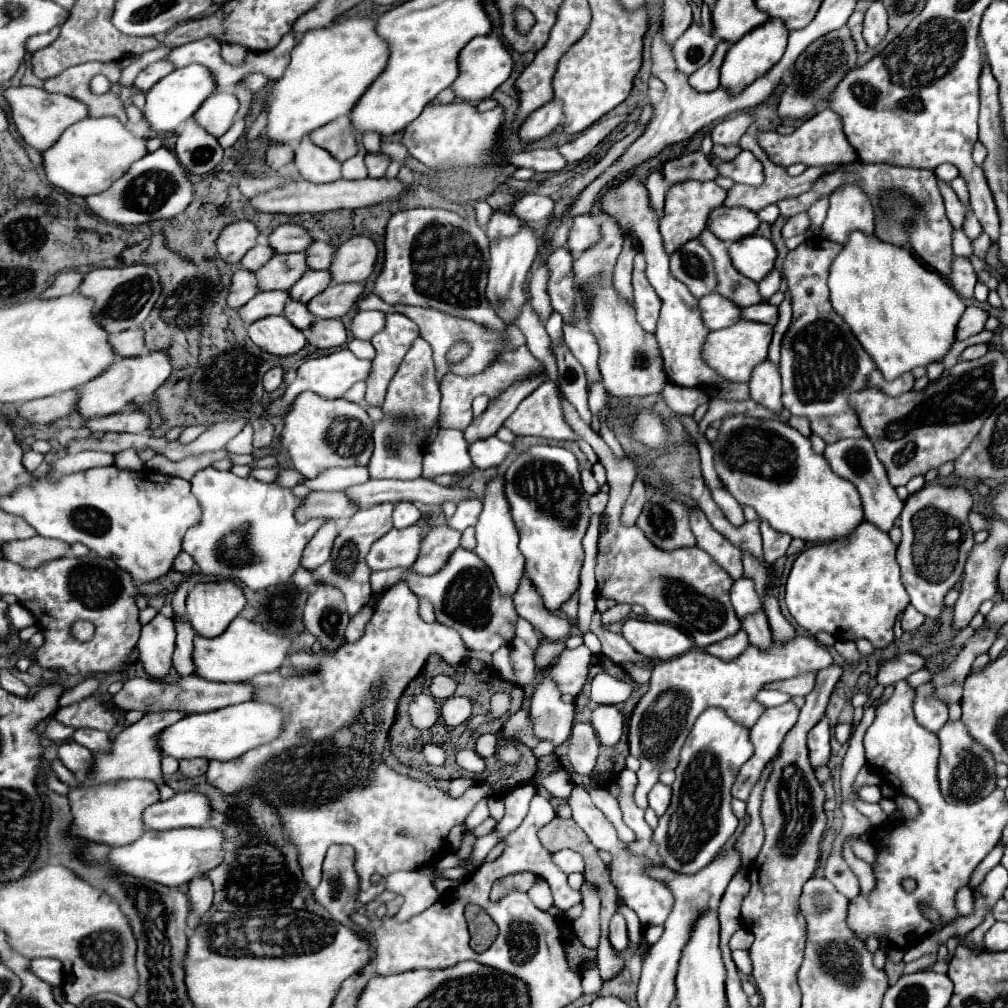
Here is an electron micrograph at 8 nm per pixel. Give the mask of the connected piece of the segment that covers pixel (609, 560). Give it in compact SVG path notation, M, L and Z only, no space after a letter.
M565 399L563 409L567 415L567 423L575 425L575 433L581 435L599 455L599 461L607 471L607 483L611 485L609 503L603 511L607 515L607 527L599 535L597 543L595 575L599 595L615 599L617 603L641 605L653 621L675 625L701 649L735 635L741 629L741 621L739 617L735 617L735 609L729 601L729 589L733 585L731 575L697 545L663 551L651 545L651 541L643 535L639 527L623 527L619 523L621 505L625 503L637 477L633 463L629 459L615 459L605 441L587 423L581 421L575 407Z

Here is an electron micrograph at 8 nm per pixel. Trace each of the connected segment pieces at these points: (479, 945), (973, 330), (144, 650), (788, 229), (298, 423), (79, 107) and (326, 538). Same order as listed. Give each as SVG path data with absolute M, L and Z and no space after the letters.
M467 905L465 919L471 933L471 949L475 949L477 953L485 951L497 937L495 921L477 905Z
M969 305L969 307L965 309L959 325L957 325L957 339L963 341L963 339L967 339L967 337L971 337L971 335L981 333L981 331L985 329L987 317L989 317L989 315L987 315L985 309L981 309L981 307L977 307L977 305Z
M157 613L153 621L141 627L141 639L137 643L137 649L139 659L143 661L145 671L151 677L163 679L169 673L173 647L175 647L173 619L167 619L161 613Z
M799 213L799 215L793 215L793 217L787 219L781 235L783 235L783 239L787 241L787 239L791 239L791 237L795 237L795 235L805 233L807 229L809 229L809 217L807 217L807 213Z
M311 391L301 393L283 415L281 445L291 465L307 479L317 477L329 467L367 465L373 453L373 427L363 405L347 399L323 399Z
M27 85L9 87L9 89L5 89L3 97L9 105L11 119L17 127L19 135L25 139L25 143L29 143L37 151L49 149L69 125L73 125L75 121L87 117L87 107L81 101L77 101L73 97L67 97L67 95L49 93L41 87L27 87Z
M329 519L323 525L323 529L319 529L319 533L315 533L315 537L309 541L307 549L303 551L301 565L307 567L309 571L323 565L327 561L327 557L331 555L331 545L337 535L339 535L339 523L337 523L337 519Z

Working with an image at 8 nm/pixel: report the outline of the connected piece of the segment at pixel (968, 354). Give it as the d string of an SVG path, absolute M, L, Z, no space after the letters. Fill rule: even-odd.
M979 343L979 345L971 345L971 347L967 347L967 349L963 351L961 357L963 357L965 361L973 361L973 359L983 357L987 351L989 351L989 345L987 345L987 343Z

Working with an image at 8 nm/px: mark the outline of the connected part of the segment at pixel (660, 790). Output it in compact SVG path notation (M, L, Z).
M655 783L653 789L649 791L649 807L657 813L657 817L661 817L671 801L671 787L663 785L663 783Z

